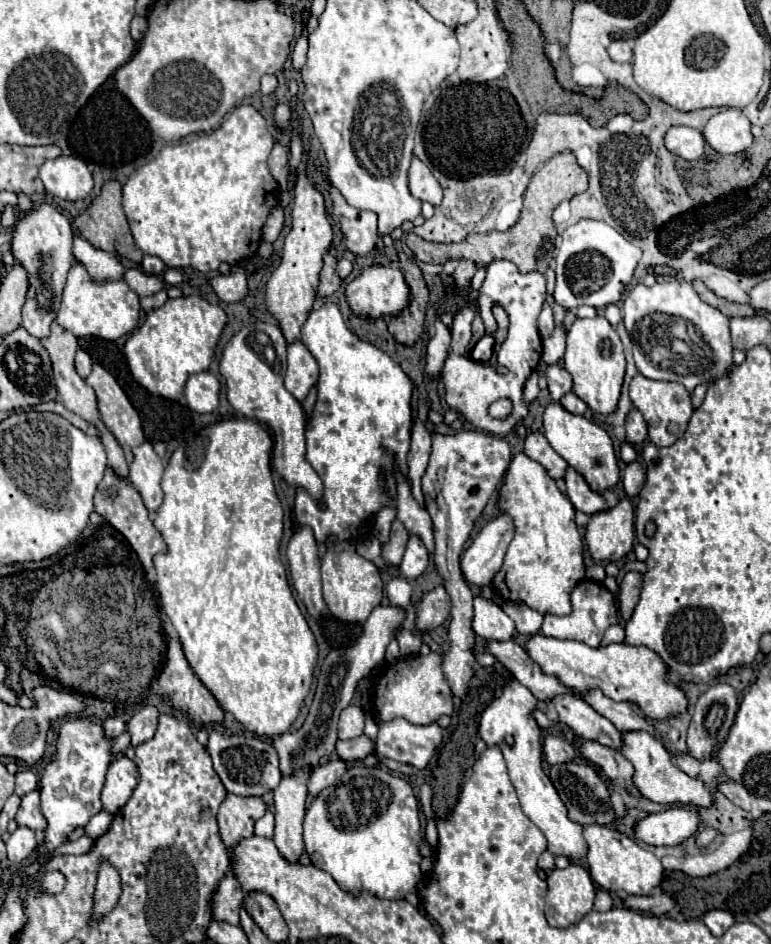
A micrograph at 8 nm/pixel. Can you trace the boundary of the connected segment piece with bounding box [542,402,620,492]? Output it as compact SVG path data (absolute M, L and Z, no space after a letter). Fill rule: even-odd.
M550 402L544 408L544 436L548 438L550 446L578 472L586 478L586 482L590 484L592 490L596 492L604 492L606 488L614 486L618 482L620 470L618 470L618 462L614 456L614 448L612 448L612 440L606 434L606 430L590 420L586 420L584 416L576 416L568 410L562 408L560 402Z

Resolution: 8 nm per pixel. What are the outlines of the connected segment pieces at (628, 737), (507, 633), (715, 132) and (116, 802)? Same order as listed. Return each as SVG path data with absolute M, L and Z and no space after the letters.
M628 732L624 736L624 746L620 752L634 764L634 784L640 788L642 796L662 806L690 806L690 808L708 808L714 804L714 794L700 782L698 778L690 778L680 768L676 768L670 760L666 748L648 732Z
M474 596L474 622L472 622L476 634L482 640L512 640L516 634L514 620L498 606L488 600L482 600L480 596Z
M728 108L712 116L704 126L702 136L708 146L720 154L740 154L754 140L750 134L750 120L736 108Z
M124 754L116 756L108 768L106 784L100 794L102 810L116 814L124 802L132 796L132 790L138 784L138 768Z

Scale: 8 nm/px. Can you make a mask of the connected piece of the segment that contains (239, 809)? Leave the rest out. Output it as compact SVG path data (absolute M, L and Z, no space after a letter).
M228 794L218 810L220 838L230 852L244 838L254 836L254 822L262 818L266 812L266 804L262 798L242 798Z

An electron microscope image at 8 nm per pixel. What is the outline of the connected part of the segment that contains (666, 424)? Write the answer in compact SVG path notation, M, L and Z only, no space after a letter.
M636 374L630 382L630 400L642 412L648 424L648 440L656 446L672 446L684 434L692 416L692 402L688 390L678 382L658 382Z

